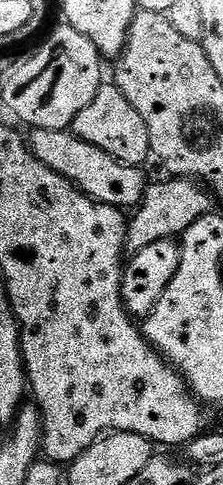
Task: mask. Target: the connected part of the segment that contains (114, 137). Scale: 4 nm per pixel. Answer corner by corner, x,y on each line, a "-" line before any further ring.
115,83
101,84
98,95
78,111
73,119
70,131
78,139
106,151
114,159
118,159
123,165
143,166
144,160
149,160
152,148
150,147
150,135
146,123
142,123
142,115
134,111
130,99
122,95
122,91

